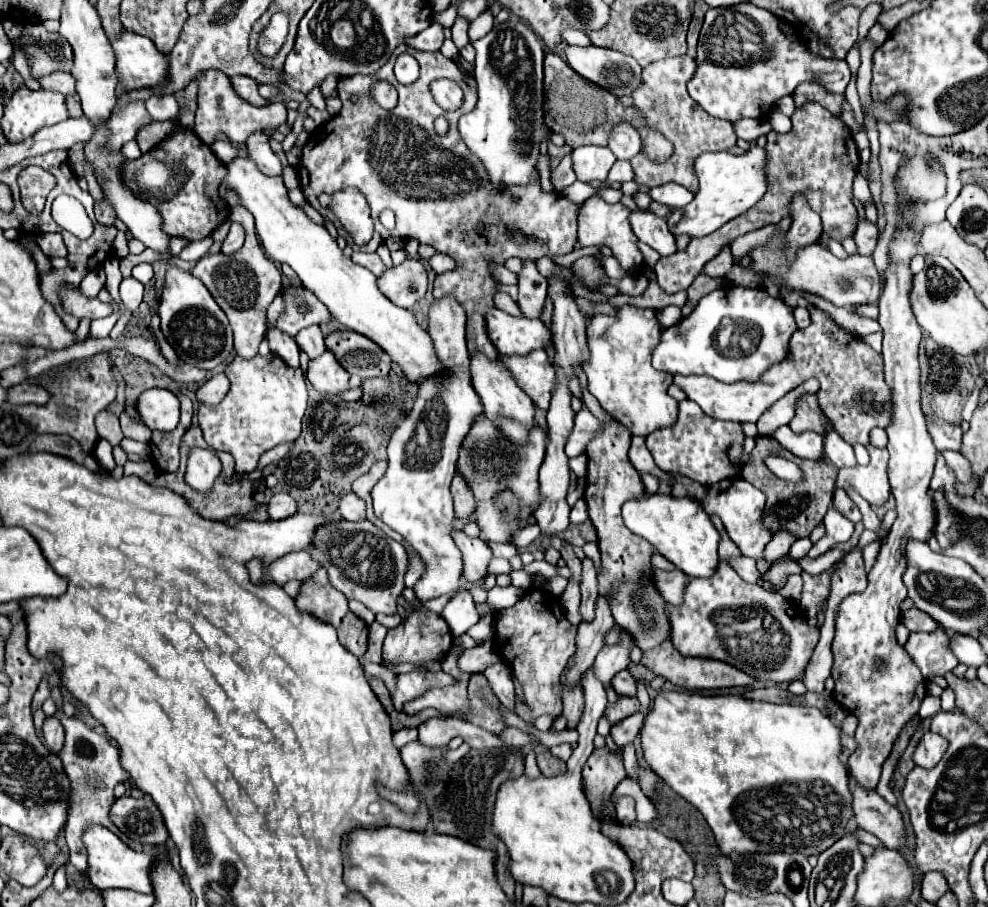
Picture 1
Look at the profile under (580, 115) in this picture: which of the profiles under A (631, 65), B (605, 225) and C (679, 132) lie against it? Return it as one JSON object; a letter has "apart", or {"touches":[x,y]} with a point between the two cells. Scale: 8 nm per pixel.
{"A":{"touches":[590,81]},"B":"apart","C":{"touches":[654,131]}}

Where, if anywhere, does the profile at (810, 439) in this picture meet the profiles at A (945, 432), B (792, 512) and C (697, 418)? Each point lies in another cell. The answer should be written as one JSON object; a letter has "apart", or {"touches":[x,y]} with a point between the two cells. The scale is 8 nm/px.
{"A":"apart","B":{"touches":[793,453]},"C":"apart"}

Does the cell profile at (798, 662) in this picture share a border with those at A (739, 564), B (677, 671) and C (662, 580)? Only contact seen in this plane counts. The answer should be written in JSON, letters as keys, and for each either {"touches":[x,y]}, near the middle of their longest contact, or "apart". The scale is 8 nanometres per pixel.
{"A":{"touches":[738,573]},"B":{"touches":[712,658]},"C":{"touches":[682,596]}}

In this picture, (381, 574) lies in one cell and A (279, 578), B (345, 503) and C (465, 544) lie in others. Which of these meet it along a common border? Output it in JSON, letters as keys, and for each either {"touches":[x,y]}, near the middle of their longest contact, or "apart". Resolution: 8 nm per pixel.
{"A":{"touches":[312,557]},"B":{"touches":[348,519]},"C":"apart"}

